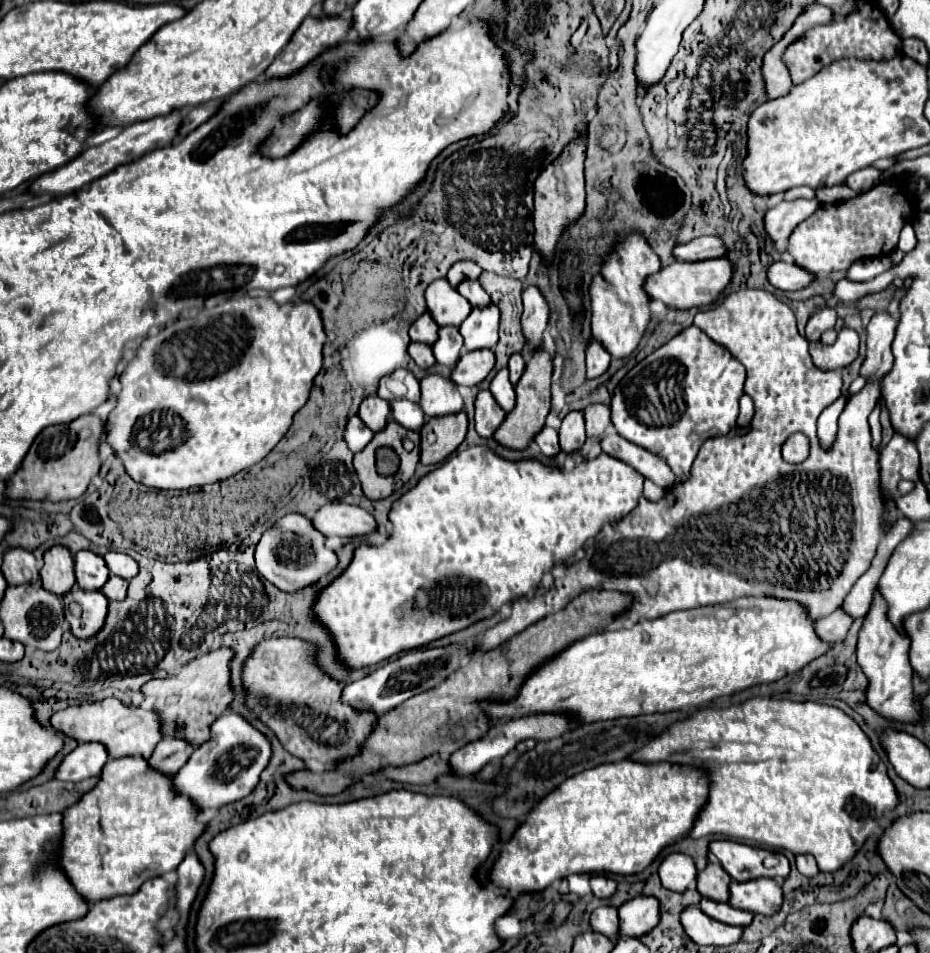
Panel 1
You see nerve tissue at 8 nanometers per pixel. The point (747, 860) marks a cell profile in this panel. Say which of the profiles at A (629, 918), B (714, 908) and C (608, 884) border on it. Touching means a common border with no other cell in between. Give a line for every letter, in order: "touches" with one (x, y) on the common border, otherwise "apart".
A: apart
B: apart
C: apart

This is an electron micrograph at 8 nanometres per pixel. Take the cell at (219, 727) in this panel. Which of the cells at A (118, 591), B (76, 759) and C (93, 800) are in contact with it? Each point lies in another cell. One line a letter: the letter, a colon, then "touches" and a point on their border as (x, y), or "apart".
A: apart
B: apart
C: touches (185, 794)

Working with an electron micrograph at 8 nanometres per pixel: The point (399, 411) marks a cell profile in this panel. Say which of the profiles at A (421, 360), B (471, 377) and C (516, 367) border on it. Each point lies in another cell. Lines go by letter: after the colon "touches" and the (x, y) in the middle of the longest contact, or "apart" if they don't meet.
A: apart
B: apart
C: apart

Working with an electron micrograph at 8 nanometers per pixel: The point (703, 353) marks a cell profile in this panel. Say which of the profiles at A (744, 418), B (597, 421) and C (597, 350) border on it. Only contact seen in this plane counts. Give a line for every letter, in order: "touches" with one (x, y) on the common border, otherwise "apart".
A: touches (739, 409)
B: touches (610, 417)
C: apart

